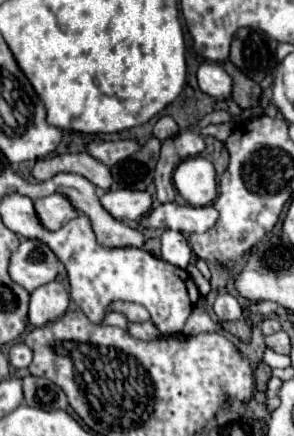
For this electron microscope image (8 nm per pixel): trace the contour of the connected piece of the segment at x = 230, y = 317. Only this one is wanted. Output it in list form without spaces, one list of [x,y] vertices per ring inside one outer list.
[[[224,293],[220,295],[220,301],[214,303],[214,309],[218,309],[220,313],[220,321],[226,323],[226,321],[236,321],[242,317],[242,305],[238,303],[236,297],[232,297],[230,293]]]

